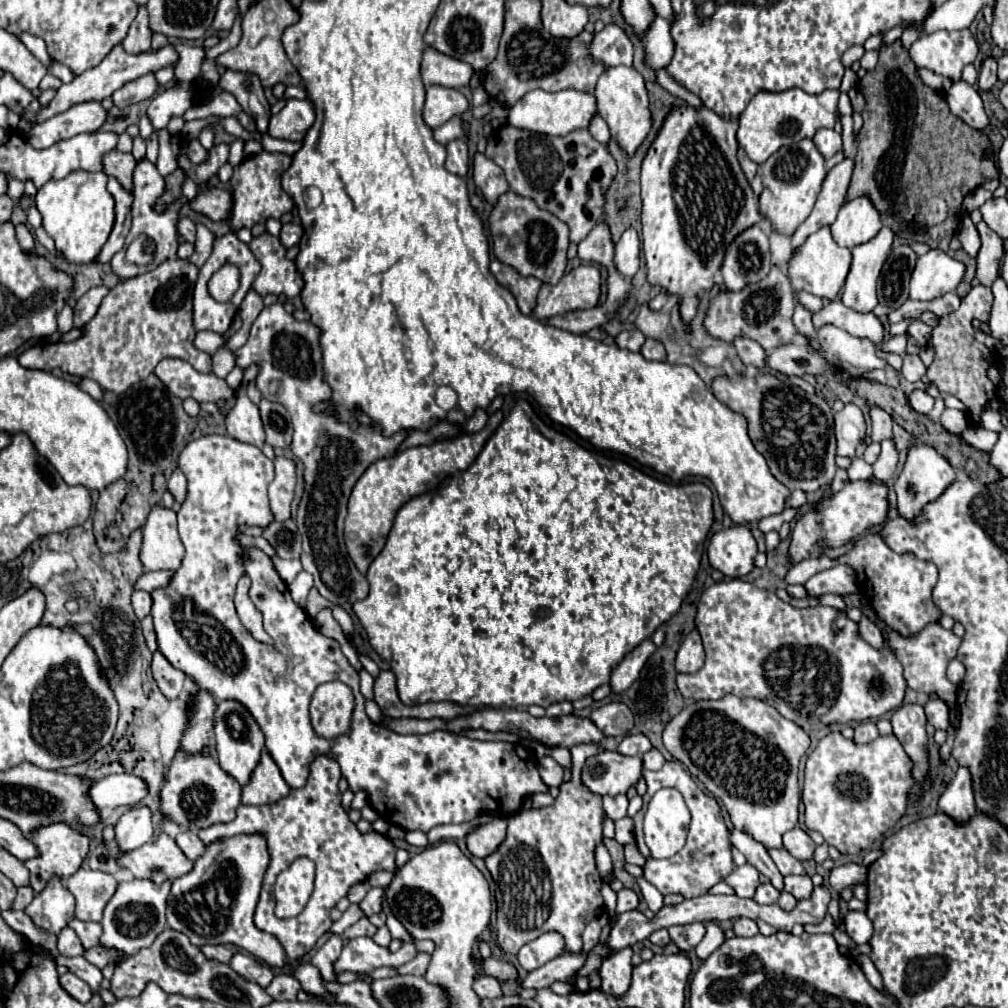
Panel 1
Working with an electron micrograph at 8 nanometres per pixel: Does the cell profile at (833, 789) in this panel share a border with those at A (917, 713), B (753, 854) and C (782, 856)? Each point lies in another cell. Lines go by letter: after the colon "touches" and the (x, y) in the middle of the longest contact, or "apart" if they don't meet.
A: touches (908, 756)
B: apart
C: apart

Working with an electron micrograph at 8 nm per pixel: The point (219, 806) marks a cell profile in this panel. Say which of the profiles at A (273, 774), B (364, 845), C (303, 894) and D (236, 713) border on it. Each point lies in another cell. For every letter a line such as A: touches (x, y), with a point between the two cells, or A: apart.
A: touches (241, 795)
B: touches (222, 822)
C: apart
D: touches (224, 769)

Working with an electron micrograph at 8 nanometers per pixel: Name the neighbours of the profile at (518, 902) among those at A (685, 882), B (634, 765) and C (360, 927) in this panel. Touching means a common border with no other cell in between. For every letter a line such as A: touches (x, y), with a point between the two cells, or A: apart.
A: apart
B: touches (582, 770)
C: apart

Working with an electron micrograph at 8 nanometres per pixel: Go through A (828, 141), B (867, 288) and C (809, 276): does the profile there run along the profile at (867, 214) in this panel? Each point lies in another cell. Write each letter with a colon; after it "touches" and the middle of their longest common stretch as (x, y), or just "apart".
A: apart
B: touches (867, 240)
C: touches (836, 241)

